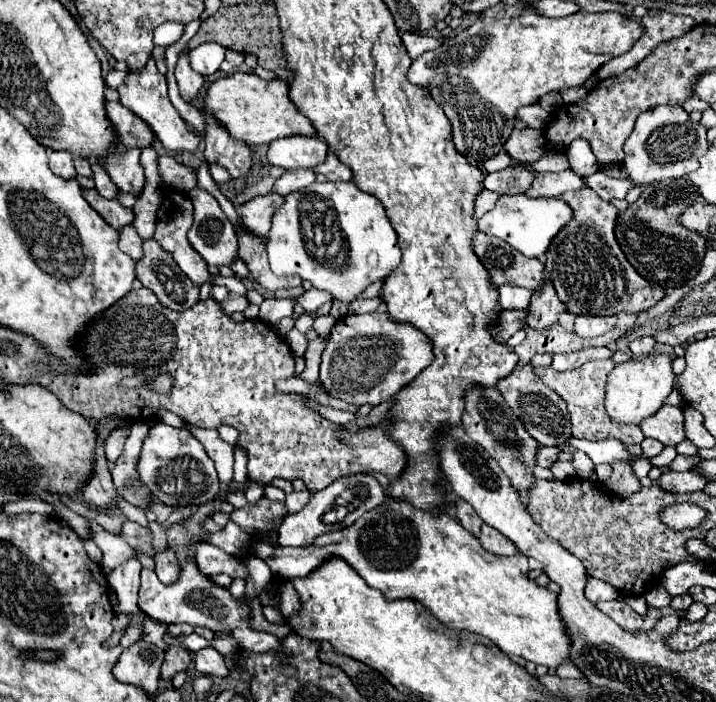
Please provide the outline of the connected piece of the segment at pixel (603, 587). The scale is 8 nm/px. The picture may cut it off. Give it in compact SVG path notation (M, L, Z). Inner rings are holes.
M588 579L588 585L584 589L586 597L592 601L592 603L598 603L598 601L612 601L612 599L618 599L620 593L614 585L610 583L604 583L600 579Z

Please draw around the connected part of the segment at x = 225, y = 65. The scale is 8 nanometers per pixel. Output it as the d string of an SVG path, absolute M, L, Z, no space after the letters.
M226 51L226 57L224 57L222 65L220 65L220 71L224 71L226 75L230 75L230 73L234 73L242 63L244 63L244 55L240 55L240 53L236 53L236 51Z

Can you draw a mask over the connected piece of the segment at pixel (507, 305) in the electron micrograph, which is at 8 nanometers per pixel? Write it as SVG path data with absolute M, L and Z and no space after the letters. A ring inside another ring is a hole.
M502 285L498 287L498 295L500 295L500 305L502 309L526 309L532 291L524 289L524 287L514 287L514 285Z

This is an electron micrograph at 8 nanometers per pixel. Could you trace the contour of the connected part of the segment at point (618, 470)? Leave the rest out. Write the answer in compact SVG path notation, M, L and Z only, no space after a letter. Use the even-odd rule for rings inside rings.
M618 460L618 463L614 463L612 467L614 467L614 473L604 483L604 487L610 493L620 495L620 497L626 497L626 495L632 495L632 493L640 491L640 481L632 475L632 469L630 469L630 465L627 462Z

